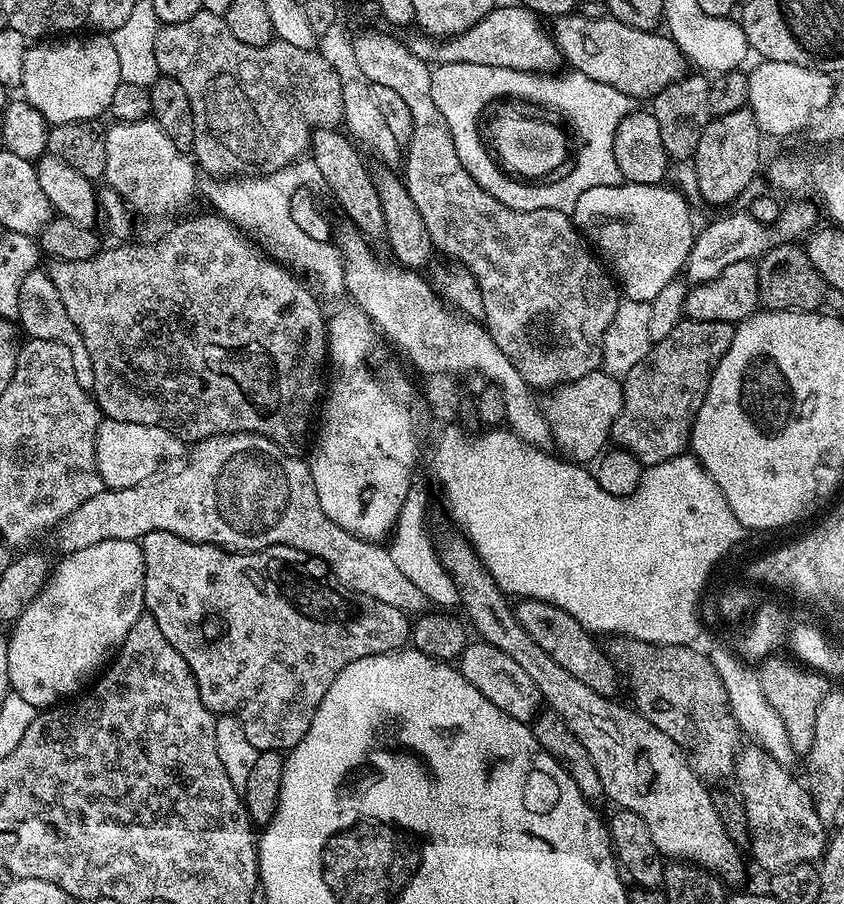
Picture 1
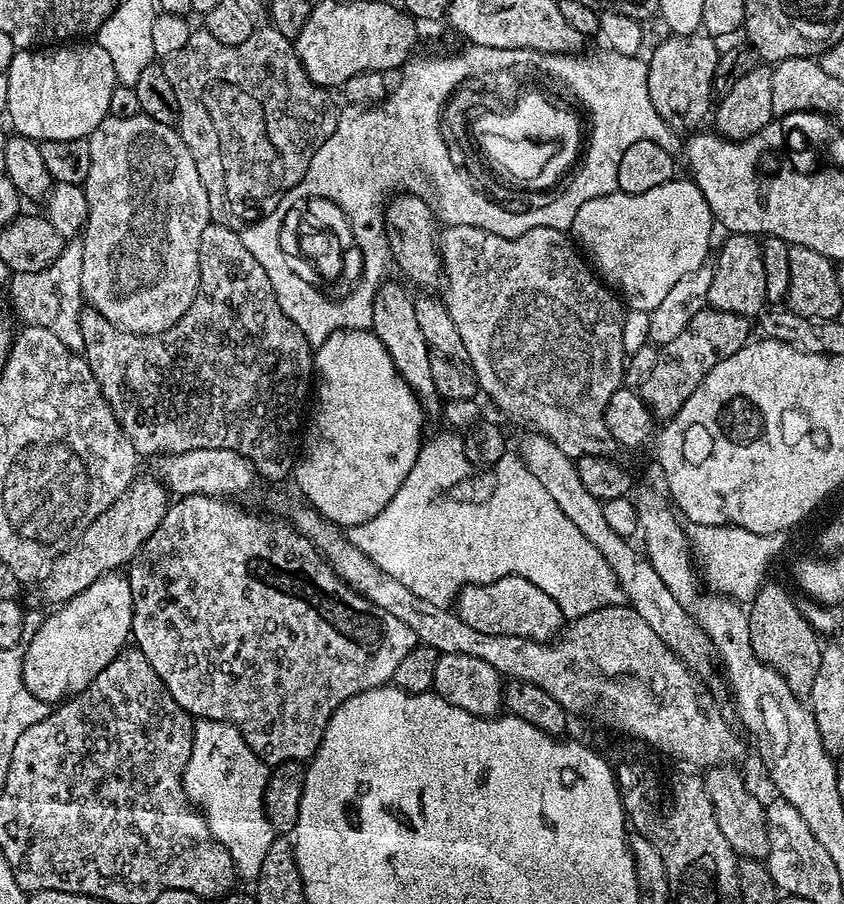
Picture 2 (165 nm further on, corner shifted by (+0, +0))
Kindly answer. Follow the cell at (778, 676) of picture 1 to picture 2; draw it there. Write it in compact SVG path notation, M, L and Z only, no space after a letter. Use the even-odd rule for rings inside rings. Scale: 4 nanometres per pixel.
M776 583L761 584L758 594L747 605L750 644L763 664L778 670L778 674L786 678L786 686L790 686L796 696L808 698L812 695L814 678L818 678L818 666L822 662L822 636L800 613L801 605L797 597L791 592L792 597L782 585Z

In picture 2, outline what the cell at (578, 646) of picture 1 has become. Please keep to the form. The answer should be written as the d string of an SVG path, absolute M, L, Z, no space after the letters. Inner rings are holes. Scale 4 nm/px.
M521 576L498 578L489 584L469 584L456 596L454 611L466 626L482 630L482 634L510 634L514 638L545 642L553 639L566 624L558 602L546 590L538 590L534 582Z

